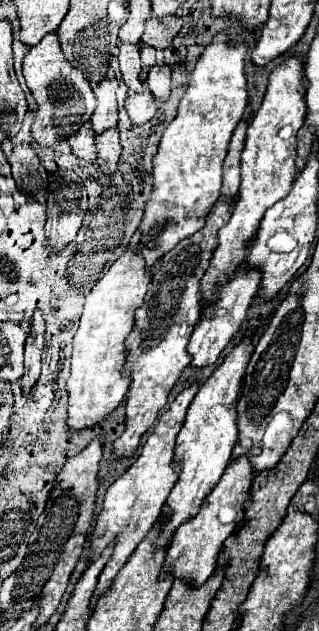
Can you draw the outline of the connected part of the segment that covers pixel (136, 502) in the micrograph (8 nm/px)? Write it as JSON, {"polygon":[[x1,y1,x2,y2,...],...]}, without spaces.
{"polygon":[[192,384,188,390,182,390,176,400,170,404,170,408,160,416,154,432,148,436,142,454,138,456,138,460,108,488,106,498,104,498,104,506,102,512,96,518,96,528,92,532,92,542,90,542,90,562,94,562,102,550,106,546,110,546,114,542,114,552,110,556,110,560,106,562,106,566,102,568,106,574,98,576,98,584,92,596,92,610,98,602,98,598,110,590,112,580,116,578,116,574,120,572,120,568,128,562,130,554,134,552,134,548,146,538,146,534,152,530,152,526,158,522,160,514,162,514,162,506,178,478,176,470,174,470,174,446,176,446,176,436,178,430,182,428,182,422,186,418,186,410,194,398,194,394,198,392,198,386]]}

